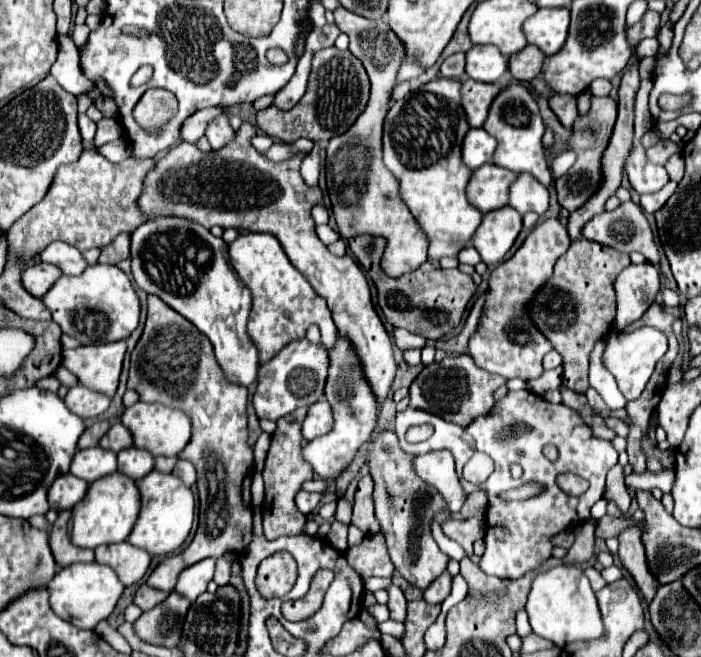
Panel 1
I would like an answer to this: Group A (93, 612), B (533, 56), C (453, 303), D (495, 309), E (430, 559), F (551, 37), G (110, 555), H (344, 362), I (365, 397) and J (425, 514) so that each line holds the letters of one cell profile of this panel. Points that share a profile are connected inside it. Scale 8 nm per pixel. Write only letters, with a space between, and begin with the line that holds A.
A
B
C
D
E J
F
G
H I

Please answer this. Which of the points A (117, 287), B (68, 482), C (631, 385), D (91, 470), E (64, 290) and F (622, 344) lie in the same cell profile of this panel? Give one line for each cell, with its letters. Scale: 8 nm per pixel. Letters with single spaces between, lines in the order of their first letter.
A E
B
C F
D

